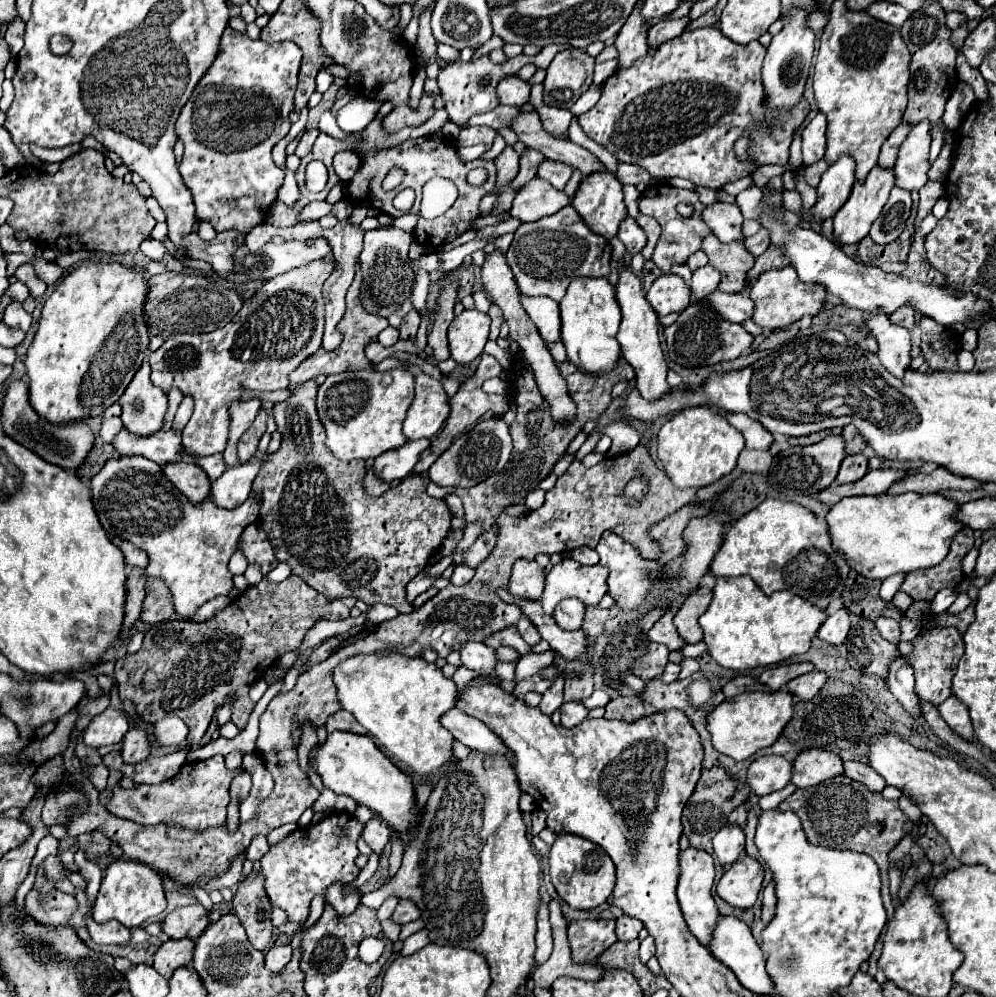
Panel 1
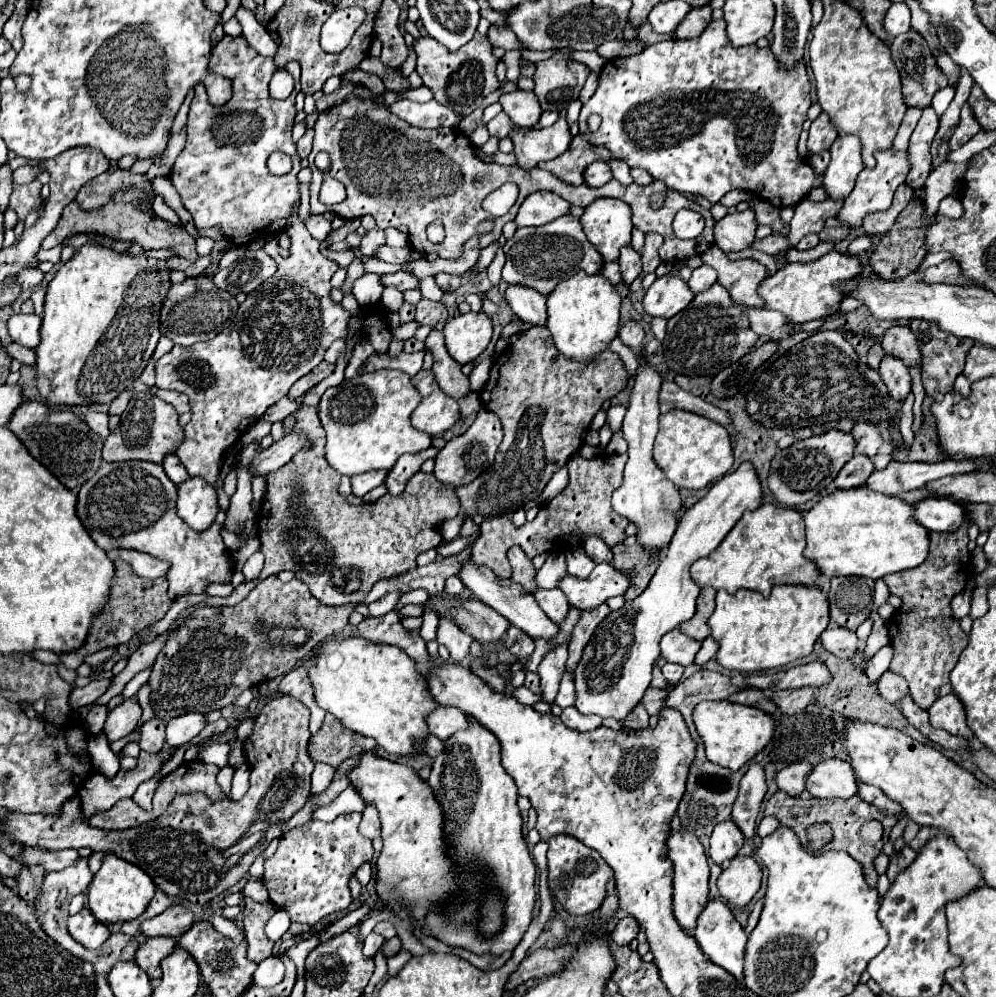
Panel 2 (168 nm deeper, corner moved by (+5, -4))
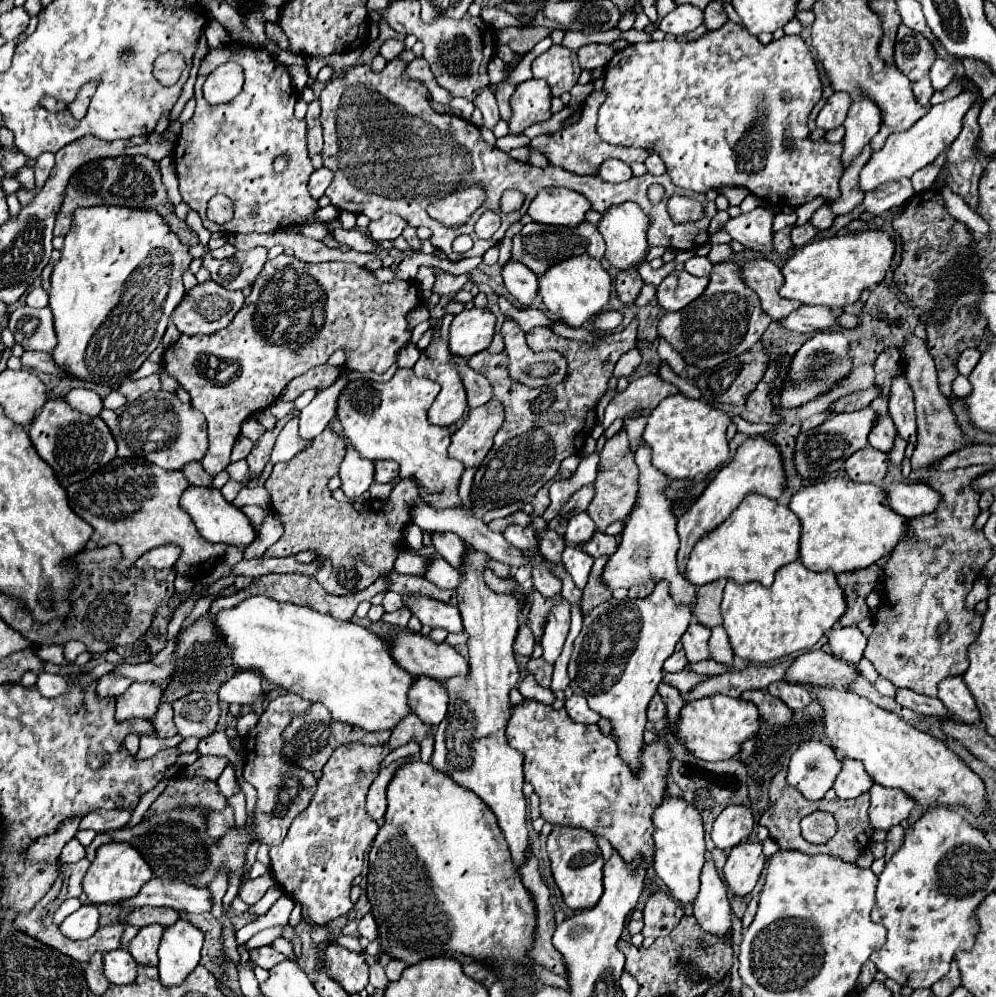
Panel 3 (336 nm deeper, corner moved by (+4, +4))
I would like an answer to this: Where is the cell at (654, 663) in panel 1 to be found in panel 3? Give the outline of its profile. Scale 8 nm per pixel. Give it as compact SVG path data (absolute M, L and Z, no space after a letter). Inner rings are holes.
M683 669L679 673L665 673L663 675L663 683L669 683L669 685L677 687L682 694L687 693L689 687L695 687L703 679L705 679L705 675L697 675L691 669Z

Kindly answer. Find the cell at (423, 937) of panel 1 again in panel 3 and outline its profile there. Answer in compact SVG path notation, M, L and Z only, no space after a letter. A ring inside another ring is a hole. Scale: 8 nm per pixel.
M391 959L387 965L385 965L385 971L387 971L387 977L391 979L391 981L397 981L399 977L401 977L401 973L403 973L403 969L405 969L407 965L405 965L405 961L401 961L401 959Z

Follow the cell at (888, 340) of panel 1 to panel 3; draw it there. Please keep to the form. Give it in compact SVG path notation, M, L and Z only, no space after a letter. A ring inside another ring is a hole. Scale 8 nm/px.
M903 373L893 377L891 383L891 397L889 397L889 413L897 427L897 433L905 441L915 441L915 403L911 387Z

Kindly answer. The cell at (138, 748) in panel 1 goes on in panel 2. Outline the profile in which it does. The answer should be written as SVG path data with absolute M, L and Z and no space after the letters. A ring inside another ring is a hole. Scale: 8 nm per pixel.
M158 717L146 721L142 727L140 727L140 749L148 751L148 753L156 753L162 749L164 745L164 729L166 729L166 723Z

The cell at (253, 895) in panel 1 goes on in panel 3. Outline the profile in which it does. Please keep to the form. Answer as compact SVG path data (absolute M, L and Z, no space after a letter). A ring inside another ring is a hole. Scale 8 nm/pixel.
M271 945L251 949L251 951L249 951L249 957L251 957L251 961L253 961L255 965L259 965L259 967L263 967L263 969L271 969L275 963L279 963L279 961L285 959L285 955L277 953Z

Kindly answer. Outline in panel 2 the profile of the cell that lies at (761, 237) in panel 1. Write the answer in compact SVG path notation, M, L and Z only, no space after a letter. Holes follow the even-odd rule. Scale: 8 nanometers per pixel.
M770 235L762 241L756 239L752 245L752 249L760 249L760 251L770 253L770 255L776 255L780 251L788 251L788 247L790 247L790 241L788 241L788 237L782 237L782 235Z

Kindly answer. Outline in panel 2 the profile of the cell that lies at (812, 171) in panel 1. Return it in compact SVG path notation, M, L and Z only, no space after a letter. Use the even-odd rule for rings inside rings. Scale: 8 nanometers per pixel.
M824 149L822 153L816 153L816 155L810 157L810 165L812 165L818 173L822 173L822 171L828 167L828 163L830 163L830 151L828 151L828 149Z

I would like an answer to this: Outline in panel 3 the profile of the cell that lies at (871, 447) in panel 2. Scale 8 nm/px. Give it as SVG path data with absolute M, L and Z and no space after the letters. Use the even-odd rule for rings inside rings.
M877 397L869 407L873 407L873 411L877 411L877 423L873 425L873 431L869 433L869 445L879 449L879 451L889 451L893 447L893 439L897 435L895 425L891 421L889 409L887 409L887 399Z

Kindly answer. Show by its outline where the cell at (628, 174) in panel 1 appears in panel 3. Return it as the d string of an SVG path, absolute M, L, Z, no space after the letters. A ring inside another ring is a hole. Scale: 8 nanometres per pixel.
M649 155L649 159L645 161L645 167L647 167L647 171L651 173L651 175L663 175L665 173L665 165L663 165L663 161L661 161L661 157L659 155Z

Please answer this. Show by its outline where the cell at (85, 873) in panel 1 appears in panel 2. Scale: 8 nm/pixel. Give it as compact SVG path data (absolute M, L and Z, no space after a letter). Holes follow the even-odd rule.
M86 907L80 913L68 917L66 929L86 949L100 947L100 943L104 943L104 939L108 939L108 935L110 935L108 927L104 923L100 923Z

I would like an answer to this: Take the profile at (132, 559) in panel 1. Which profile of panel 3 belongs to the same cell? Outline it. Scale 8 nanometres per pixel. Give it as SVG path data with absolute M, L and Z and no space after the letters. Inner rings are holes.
M167 545L167 547L157 547L147 551L145 555L141 555L135 561L137 569L149 569L149 567L157 567L157 569L165 569L165 567L173 567L175 561L179 559L181 549L177 545Z

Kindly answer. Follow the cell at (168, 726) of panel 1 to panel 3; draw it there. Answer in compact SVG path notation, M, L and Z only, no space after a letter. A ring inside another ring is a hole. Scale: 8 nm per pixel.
M189 693L185 699L173 703L175 727L181 737L207 737L215 731L219 721L217 693Z

